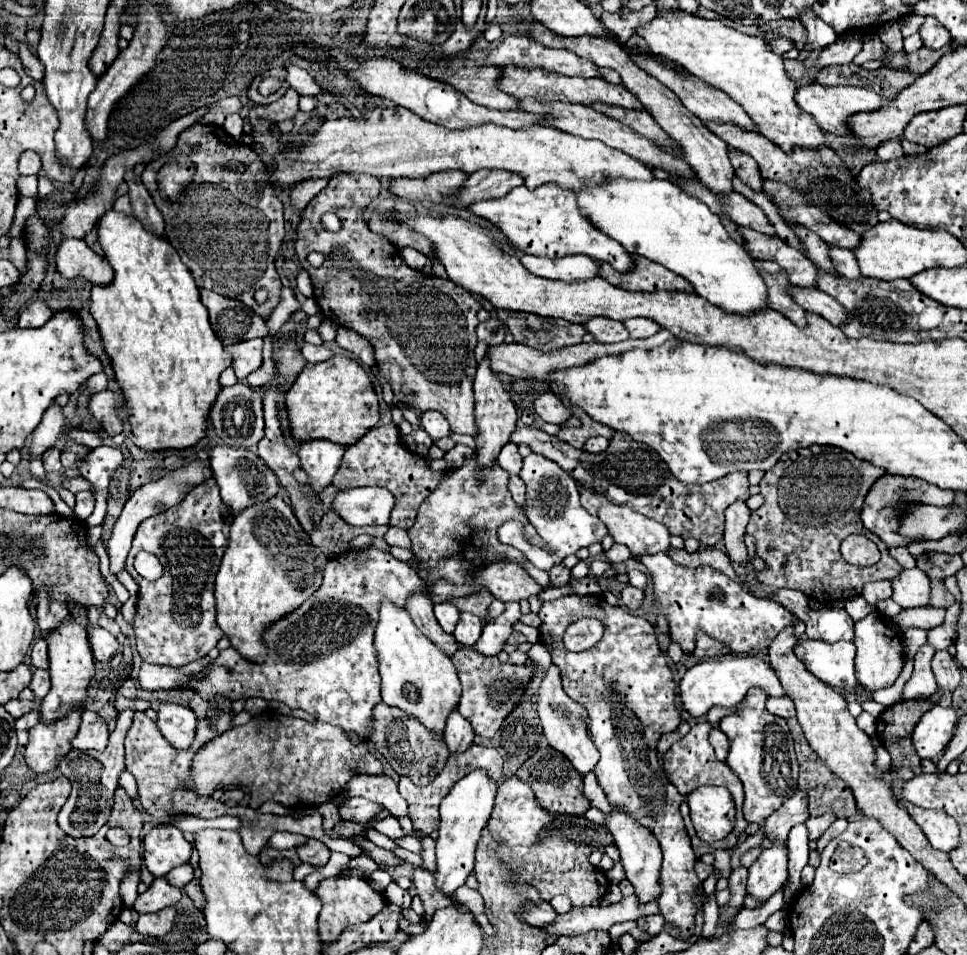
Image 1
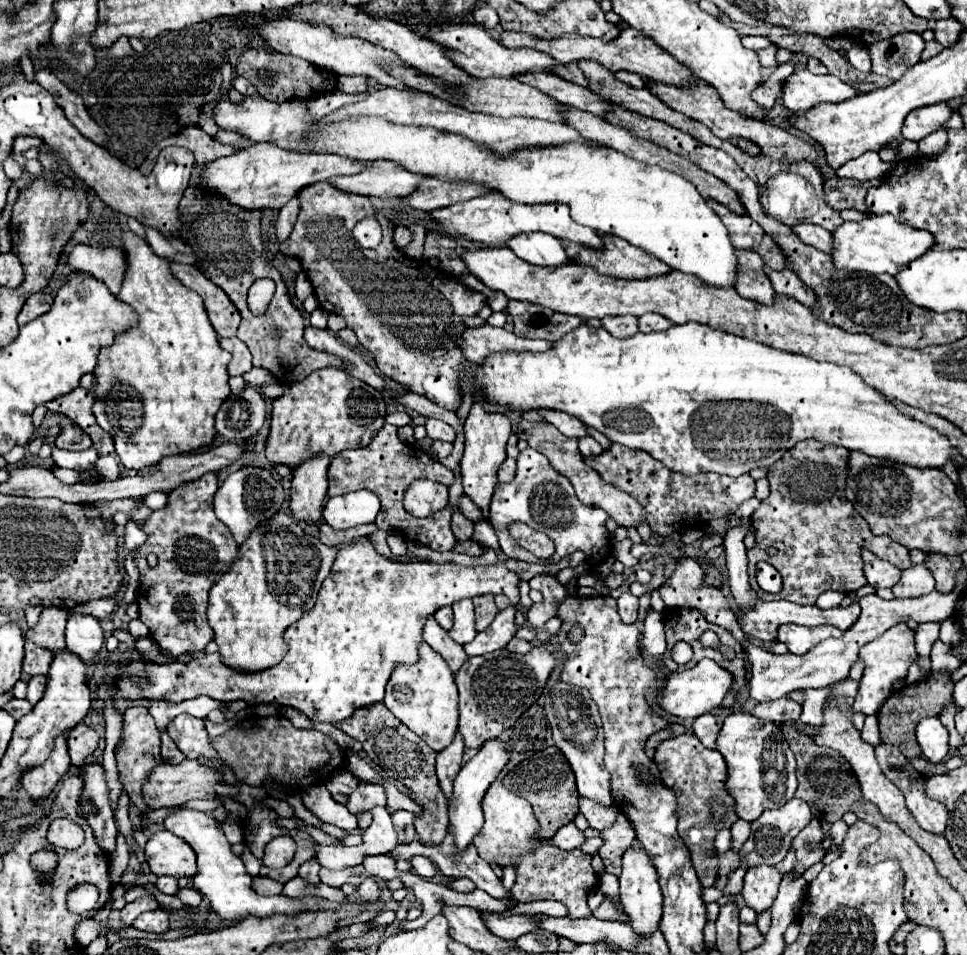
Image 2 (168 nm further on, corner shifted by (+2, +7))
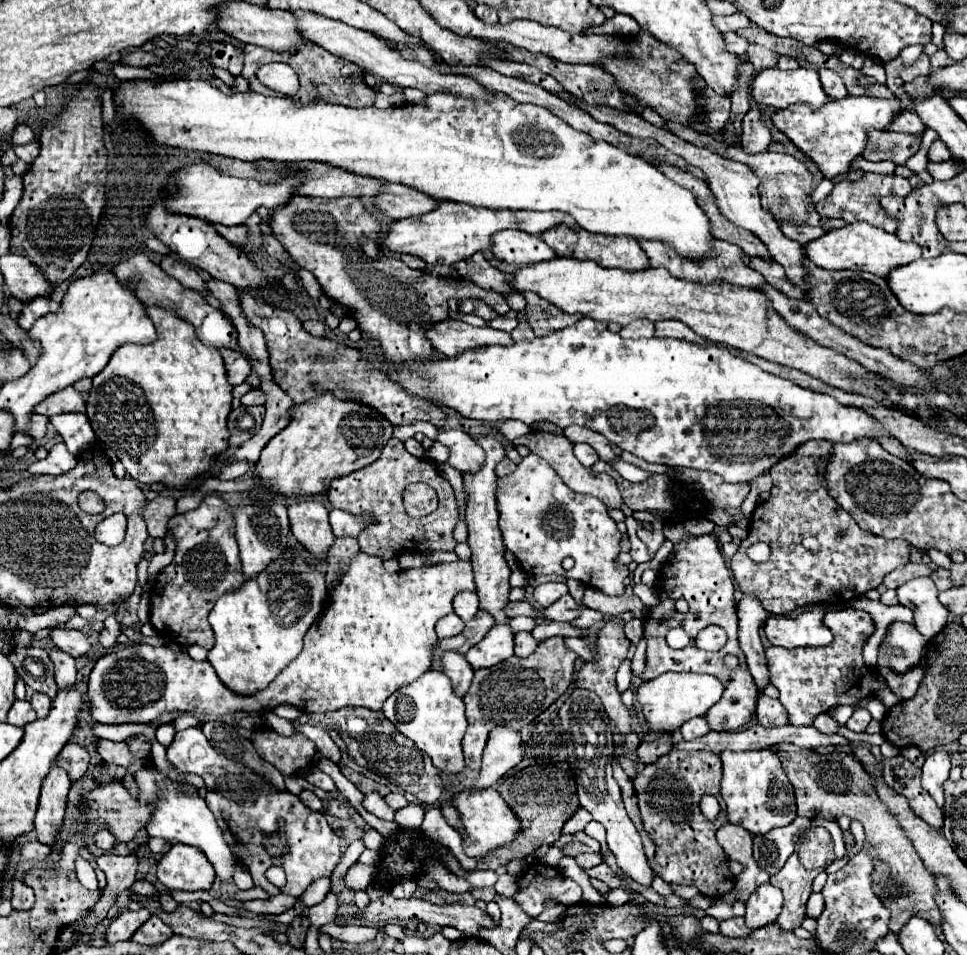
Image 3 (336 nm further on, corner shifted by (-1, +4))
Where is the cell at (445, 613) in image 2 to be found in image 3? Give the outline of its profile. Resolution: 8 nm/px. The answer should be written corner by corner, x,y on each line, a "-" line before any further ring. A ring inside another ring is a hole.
448,613
448,615
444,615
444,617
436,623
436,633
438,633
440,639
458,635
462,629
464,629
464,623
460,621
460,617
458,617
456,613

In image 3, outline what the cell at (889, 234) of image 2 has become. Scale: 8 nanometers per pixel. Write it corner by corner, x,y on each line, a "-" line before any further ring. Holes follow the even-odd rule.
862,221
842,229
826,231
820,239
808,243
804,249
808,259
812,259
822,269
860,269
880,277
888,277
890,271
912,263
922,253
916,243
904,243
894,233
886,233
884,229
876,229

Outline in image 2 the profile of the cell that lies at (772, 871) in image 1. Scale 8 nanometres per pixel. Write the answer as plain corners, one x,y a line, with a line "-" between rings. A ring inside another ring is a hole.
753,866
745,874
745,886
743,886
743,898
745,904
755,910
757,914
769,910
773,906
773,900
779,890
781,874
773,866

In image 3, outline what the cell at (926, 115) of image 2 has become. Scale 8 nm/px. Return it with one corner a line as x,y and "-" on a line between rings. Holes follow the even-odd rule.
902,111
900,115
896,115
896,123
892,123
892,127
888,127
890,131
900,131
900,133
910,133
910,135
922,135
926,125
922,123
922,119
916,115
916,111

